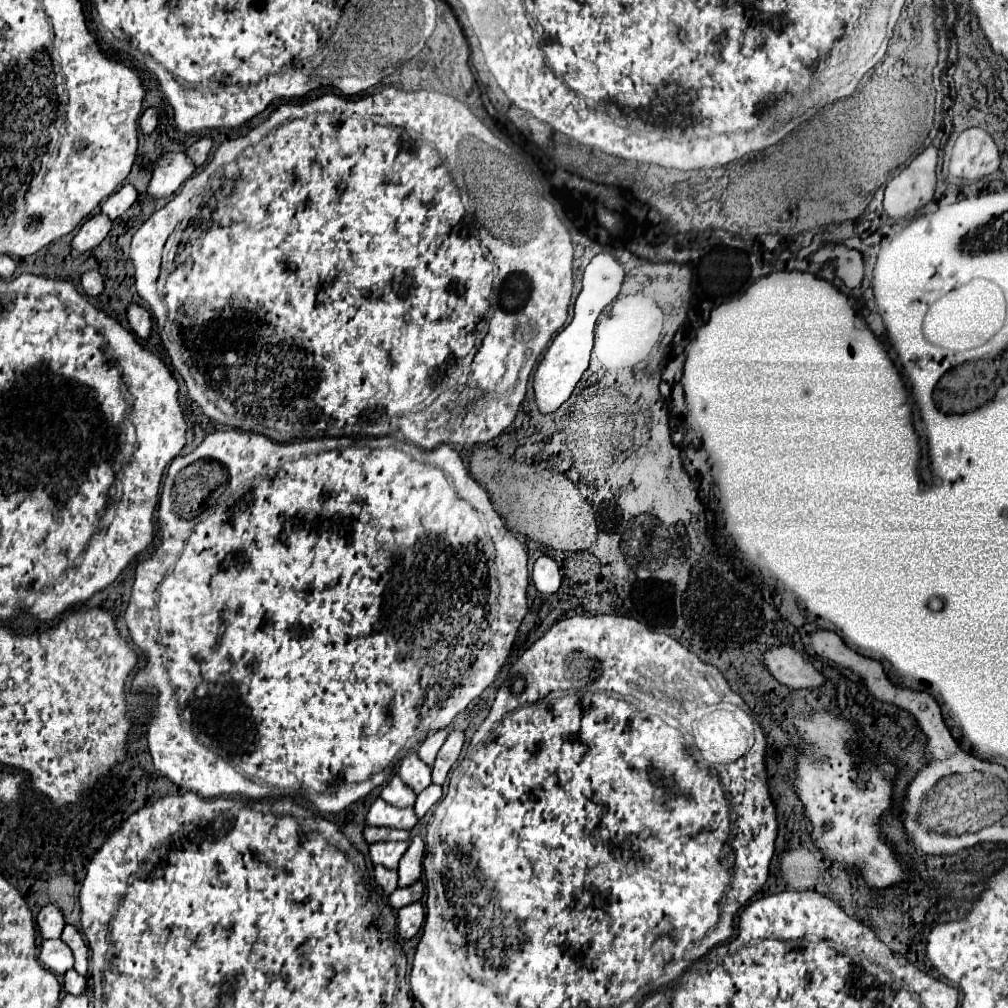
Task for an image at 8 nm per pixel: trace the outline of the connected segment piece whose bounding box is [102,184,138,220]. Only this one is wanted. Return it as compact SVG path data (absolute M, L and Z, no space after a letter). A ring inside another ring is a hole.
M124 184L118 192L114 192L102 202L102 212L114 220L122 216L136 202L136 196L138 196L136 188L132 184Z

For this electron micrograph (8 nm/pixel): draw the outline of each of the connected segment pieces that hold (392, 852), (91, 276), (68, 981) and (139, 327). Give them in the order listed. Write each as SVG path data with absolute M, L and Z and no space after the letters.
M376 842L370 846L372 864L382 864L388 870L396 870L402 854L406 852L408 842Z
M88 270L84 276L82 276L82 288L88 296L98 296L102 292L102 276L100 272L96 270Z
M68 970L64 974L64 988L68 994L84 994L86 992L86 978L84 976L78 976L76 970Z
M130 304L126 310L130 328L140 336L140 338L148 338L150 336L150 314L138 306L138 304Z

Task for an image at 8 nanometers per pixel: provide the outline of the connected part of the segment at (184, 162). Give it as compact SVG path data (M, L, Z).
M166 152L152 164L152 178L146 186L146 198L170 198L180 184L184 184L192 174L196 166L186 158L186 154L178 152Z

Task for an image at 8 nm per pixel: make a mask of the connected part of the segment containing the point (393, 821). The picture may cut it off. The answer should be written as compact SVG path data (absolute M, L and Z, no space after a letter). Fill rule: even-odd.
M376 800L366 816L368 826L378 826L378 828L398 828L398 830L412 830L416 826L418 818L412 808L394 808L386 804L384 800Z

